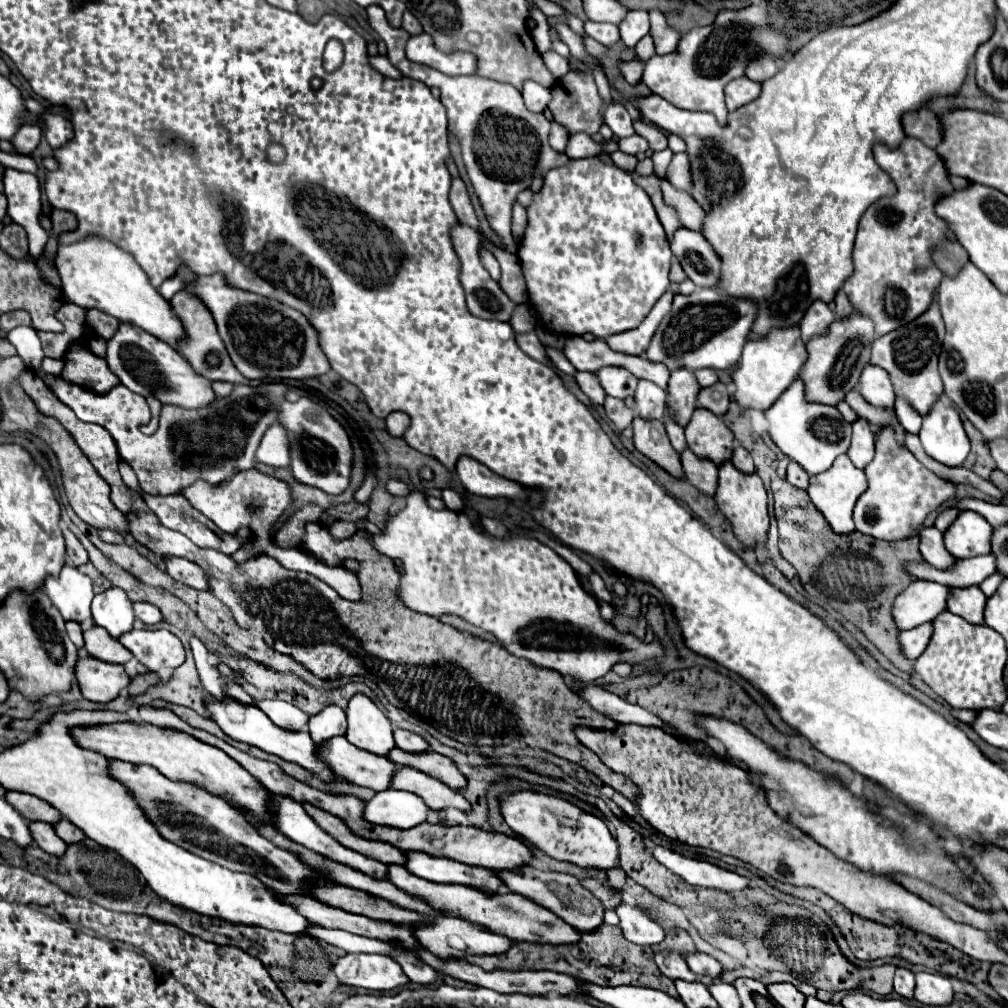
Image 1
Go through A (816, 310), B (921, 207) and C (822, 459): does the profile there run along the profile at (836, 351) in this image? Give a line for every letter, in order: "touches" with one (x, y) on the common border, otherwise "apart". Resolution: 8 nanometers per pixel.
A: touches (821, 334)
B: touches (867, 317)
C: touches (810, 400)

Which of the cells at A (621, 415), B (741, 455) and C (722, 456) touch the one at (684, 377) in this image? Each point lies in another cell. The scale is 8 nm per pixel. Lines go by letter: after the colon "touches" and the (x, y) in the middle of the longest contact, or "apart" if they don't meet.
A: apart
B: apart
C: touches (691, 416)

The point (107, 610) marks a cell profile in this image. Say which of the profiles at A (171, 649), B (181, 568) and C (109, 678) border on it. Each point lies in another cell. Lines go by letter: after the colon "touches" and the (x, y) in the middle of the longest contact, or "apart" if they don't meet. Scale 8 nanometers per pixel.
A: touches (124, 633)
B: apart
C: apart

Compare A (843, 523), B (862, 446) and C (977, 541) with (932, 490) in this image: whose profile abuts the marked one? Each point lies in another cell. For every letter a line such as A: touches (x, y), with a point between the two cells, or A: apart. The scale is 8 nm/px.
A: touches (857, 499)
B: touches (874, 452)
C: apart

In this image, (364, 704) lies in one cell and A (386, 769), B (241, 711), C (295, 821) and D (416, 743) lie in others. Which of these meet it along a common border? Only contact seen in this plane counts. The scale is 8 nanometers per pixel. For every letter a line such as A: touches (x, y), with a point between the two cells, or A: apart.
A: touches (363, 749)
B: apart
C: apart
D: touches (393, 736)

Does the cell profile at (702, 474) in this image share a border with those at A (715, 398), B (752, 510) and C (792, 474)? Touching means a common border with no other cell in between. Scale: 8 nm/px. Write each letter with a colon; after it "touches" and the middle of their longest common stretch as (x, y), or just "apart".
A: apart
B: touches (716, 482)
C: apart

